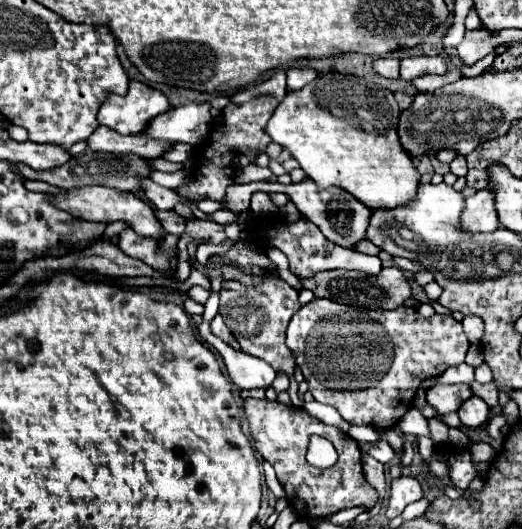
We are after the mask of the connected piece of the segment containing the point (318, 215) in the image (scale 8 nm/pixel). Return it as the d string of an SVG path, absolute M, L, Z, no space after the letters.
M304 179L302 183L290 183L284 187L286 195L296 203L298 211L302 213L302 217L306 217L308 221L312 221L314 225L320 227L320 231L336 245L346 247L346 249L354 249L358 241L366 239L366 229L370 223L370 211L368 207L360 205L360 201L352 199L352 195L348 195L346 191L340 191L336 187L330 189L318 189L316 183L312 179Z

